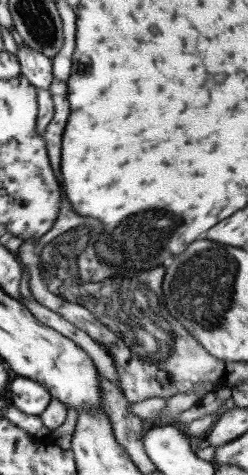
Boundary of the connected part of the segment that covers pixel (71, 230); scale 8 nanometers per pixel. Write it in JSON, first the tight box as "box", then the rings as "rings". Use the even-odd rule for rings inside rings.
{"box":[17,77,224,403],"rings":[[[53,77],[48,91],[54,113],[42,139],[47,160],[59,183],[61,206],[53,226],[43,236],[31,242],[21,242],[17,249],[18,260],[24,264],[29,277],[31,295],[107,351],[117,371],[121,393],[129,403],[153,397],[167,399],[180,393],[191,393],[201,382],[207,384],[221,380],[224,363],[210,356],[175,318],[167,314],[165,305],[161,303],[161,268],[113,276],[116,268],[98,260],[93,242],[101,234],[101,224],[93,218],[81,218],[71,212],[59,171],[61,133],[65,130],[70,111],[66,82]]]}

